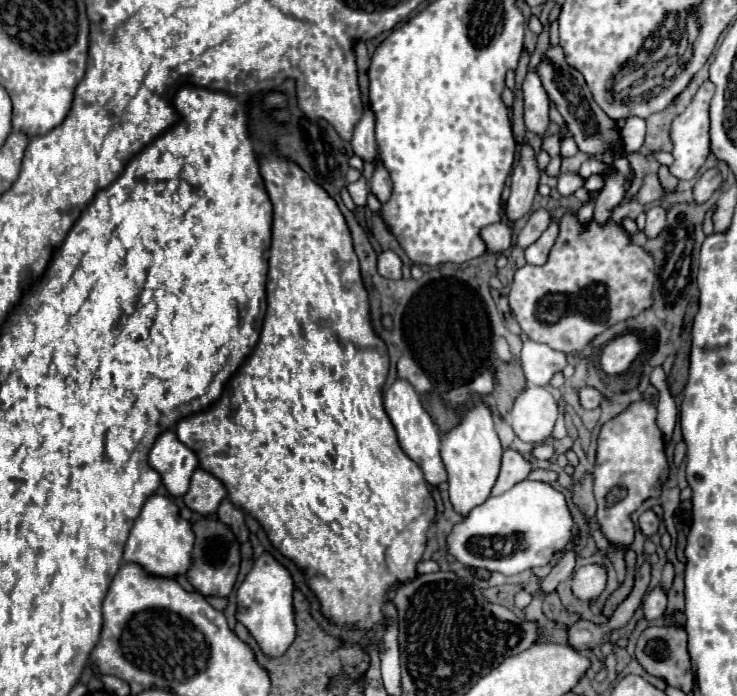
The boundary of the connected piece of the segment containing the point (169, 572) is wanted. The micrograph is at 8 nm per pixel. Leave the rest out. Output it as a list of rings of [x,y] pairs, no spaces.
[[[152,495],[140,515],[134,521],[130,537],[124,547],[124,561],[138,563],[146,573],[154,577],[176,577],[188,571],[192,565],[192,525],[180,517],[178,507],[164,495]]]

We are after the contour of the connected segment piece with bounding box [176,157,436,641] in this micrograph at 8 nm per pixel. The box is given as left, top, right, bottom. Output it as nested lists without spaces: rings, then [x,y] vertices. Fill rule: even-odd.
[[[270,157],[260,159],[260,173],[264,177],[266,191],[270,195],[270,201],[274,205],[274,223],[272,223],[272,247],[270,247],[270,269],[268,269],[268,283],[266,283],[266,293],[268,293],[268,311],[264,317],[264,327],[258,345],[254,347],[252,355],[244,361],[244,365],[236,371],[236,375],[228,381],[222,397],[204,413],[196,413],[182,419],[176,425],[176,435],[178,439],[188,445],[198,461],[200,467],[214,477],[218,477],[232,501],[240,505],[246,513],[250,513],[266,531],[270,543],[290,561],[294,561],[302,571],[304,571],[304,581],[310,587],[310,591],[316,595],[320,601],[322,615],[330,615],[330,619],[344,629],[364,629],[368,633],[368,639],[374,641],[380,633],[386,631],[386,619],[384,619],[384,605],[388,603],[388,593],[394,583],[408,583],[418,577],[416,567],[426,551],[428,545],[428,531],[434,521],[434,499],[430,495],[430,489],[426,485],[426,479],[420,471],[420,467],[404,455],[404,451],[398,445],[396,431],[384,413],[382,407],[382,387],[388,375],[388,353],[386,353],[386,343],[378,339],[372,331],[370,325],[370,311],[368,311],[368,293],[362,285],[360,279],[360,267],[358,267],[358,257],[352,249],[352,237],[348,231],[348,225],[332,197],[316,185],[298,165],[288,163],[288,161],[278,161]],[[322,313],[348,313],[346,315],[336,315],[336,321],[332,327],[320,327],[318,321]],[[340,319],[348,319],[348,333],[342,333],[338,323]]]

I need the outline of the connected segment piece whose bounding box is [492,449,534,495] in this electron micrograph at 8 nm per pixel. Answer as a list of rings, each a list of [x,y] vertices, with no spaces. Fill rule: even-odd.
[[[506,449],[504,457],[502,457],[502,469],[500,469],[498,481],[492,489],[492,495],[500,495],[500,493],[508,491],[516,483],[524,481],[532,471],[534,471],[534,467],[524,455],[520,455],[514,449]]]

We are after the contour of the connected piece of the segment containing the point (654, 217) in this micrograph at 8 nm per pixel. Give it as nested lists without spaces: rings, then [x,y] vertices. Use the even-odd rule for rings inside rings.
[[[658,205],[658,207],[652,207],[652,209],[646,211],[646,229],[644,229],[644,233],[648,237],[656,237],[664,229],[664,225],[666,225],[666,211],[664,211],[664,207]]]

